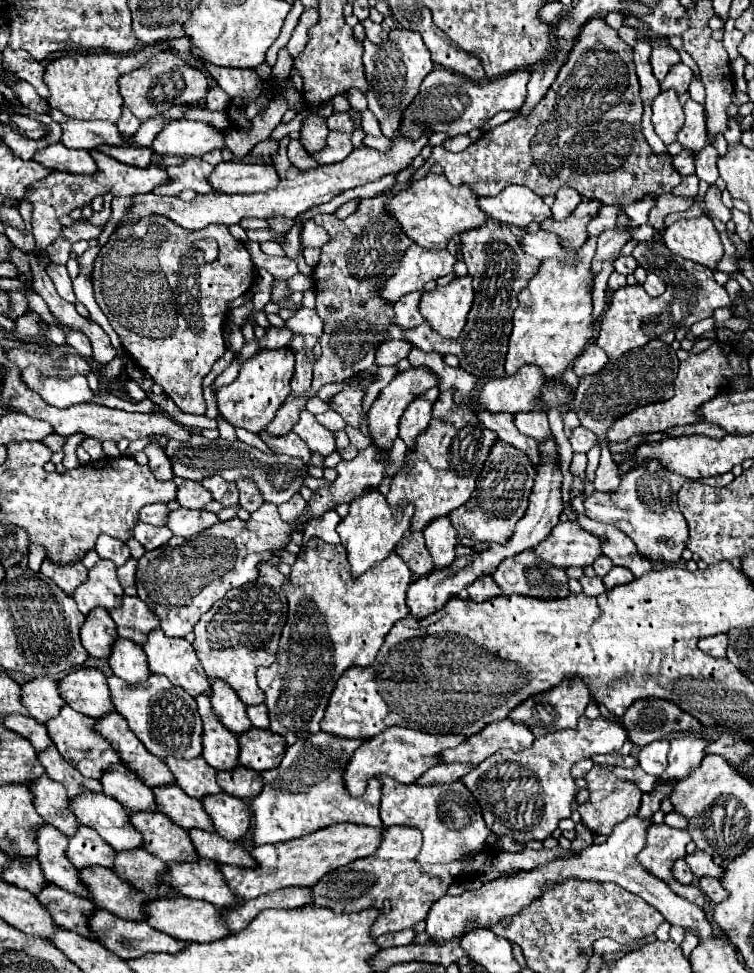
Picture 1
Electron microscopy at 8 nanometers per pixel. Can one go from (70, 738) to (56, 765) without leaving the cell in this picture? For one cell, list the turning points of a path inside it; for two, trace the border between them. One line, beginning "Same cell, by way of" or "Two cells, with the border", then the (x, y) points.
Two cells, with the border (54, 746), (59, 750), (61, 757), (73, 765), (81, 775), (100, 780)

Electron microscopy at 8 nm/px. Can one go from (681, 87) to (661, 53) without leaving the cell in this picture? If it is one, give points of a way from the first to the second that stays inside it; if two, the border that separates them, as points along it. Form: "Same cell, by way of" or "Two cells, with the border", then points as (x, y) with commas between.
Two cells, with the border (660, 82), (663, 82), (663, 79), (665, 79), (667, 73), (669, 72), (669, 69), (673, 65), (676, 65), (677, 63), (681, 62)

